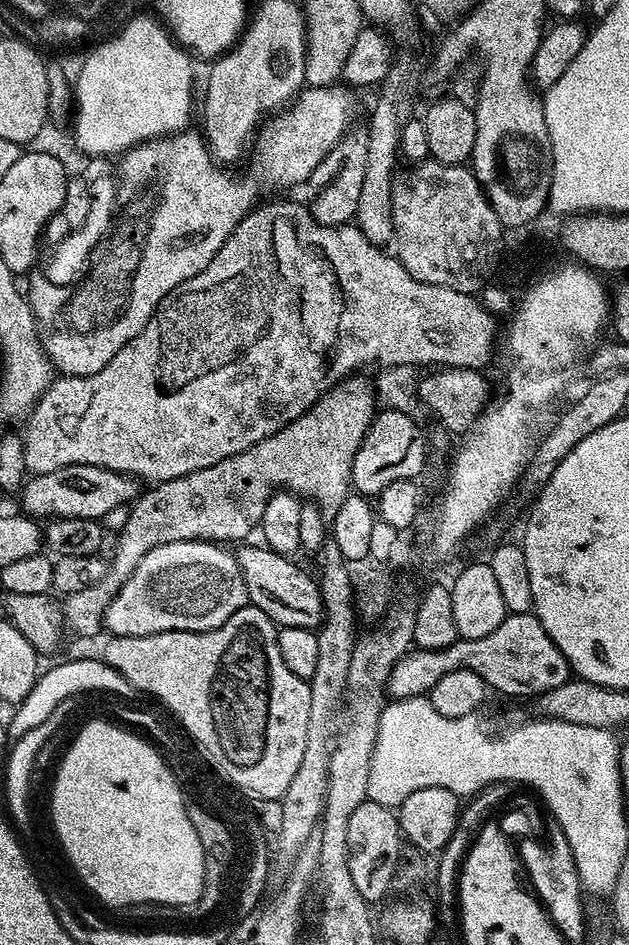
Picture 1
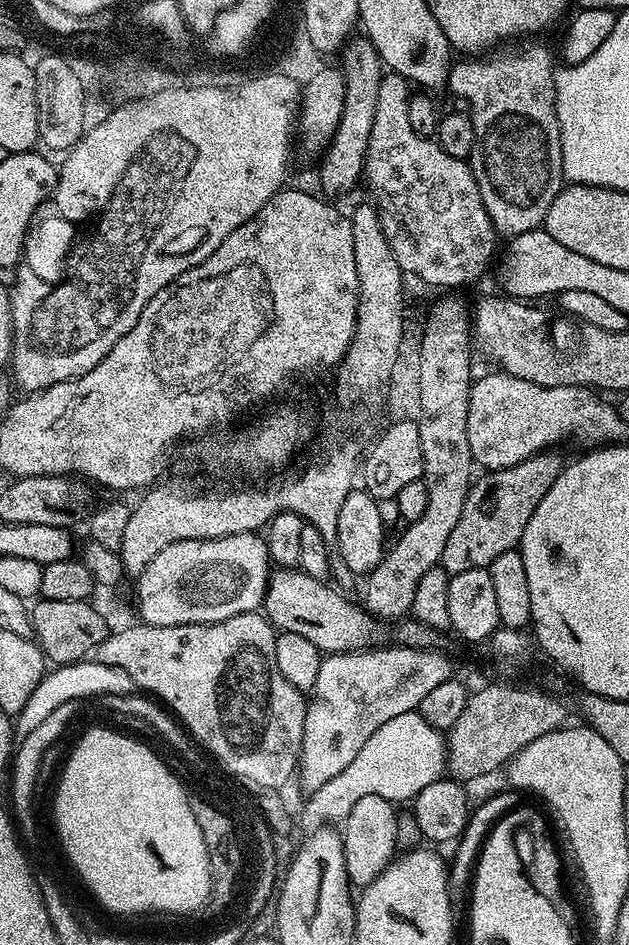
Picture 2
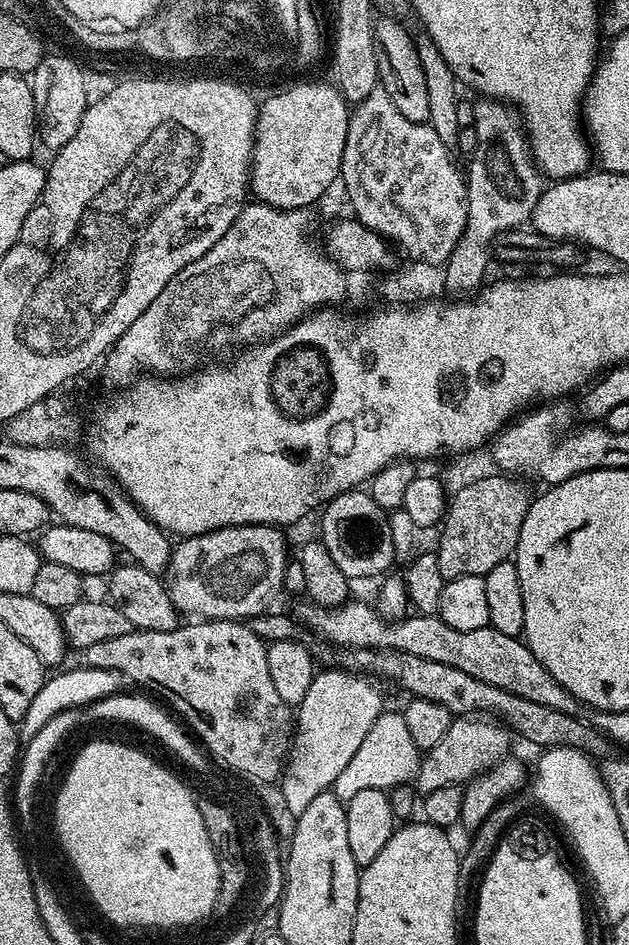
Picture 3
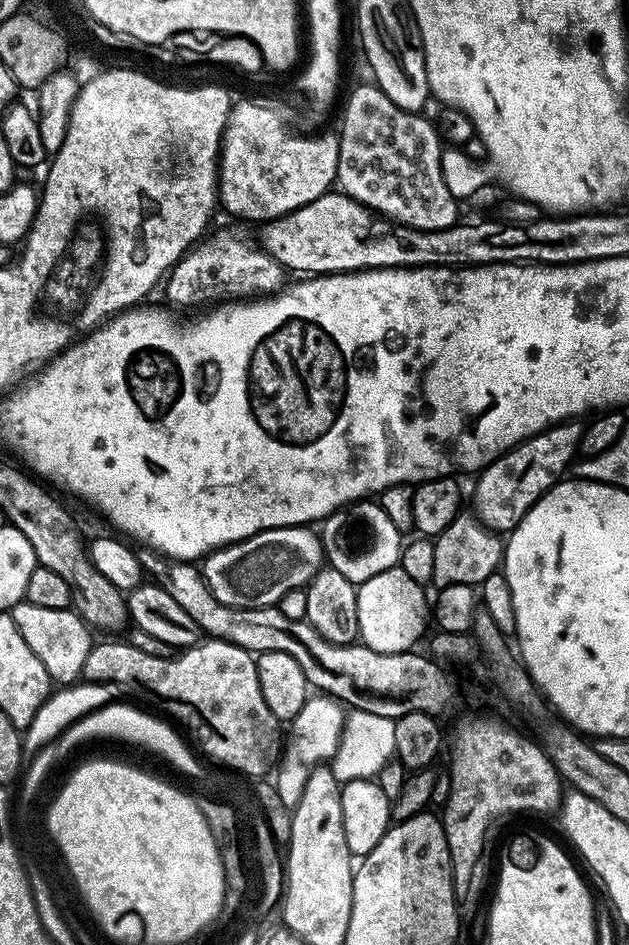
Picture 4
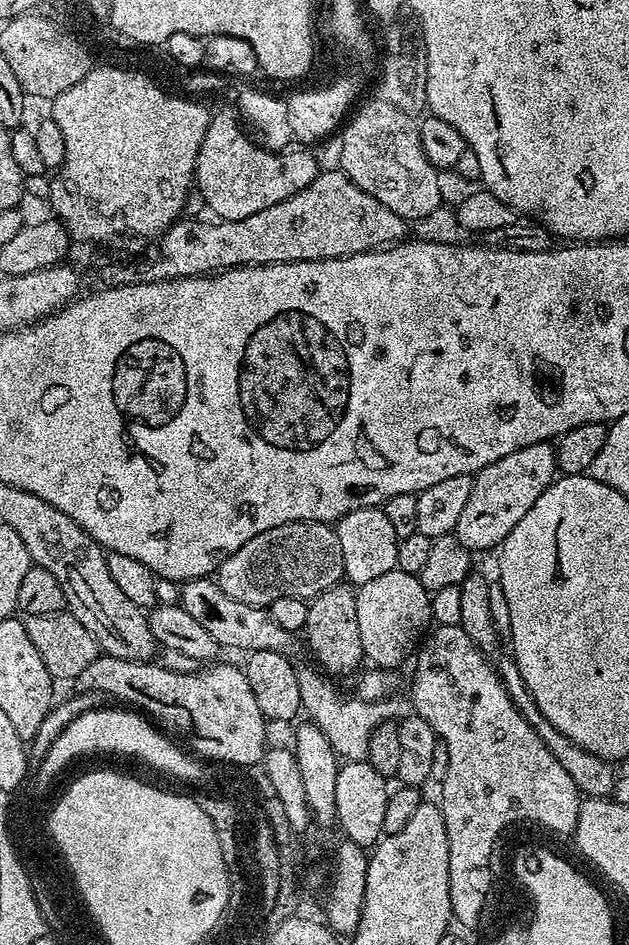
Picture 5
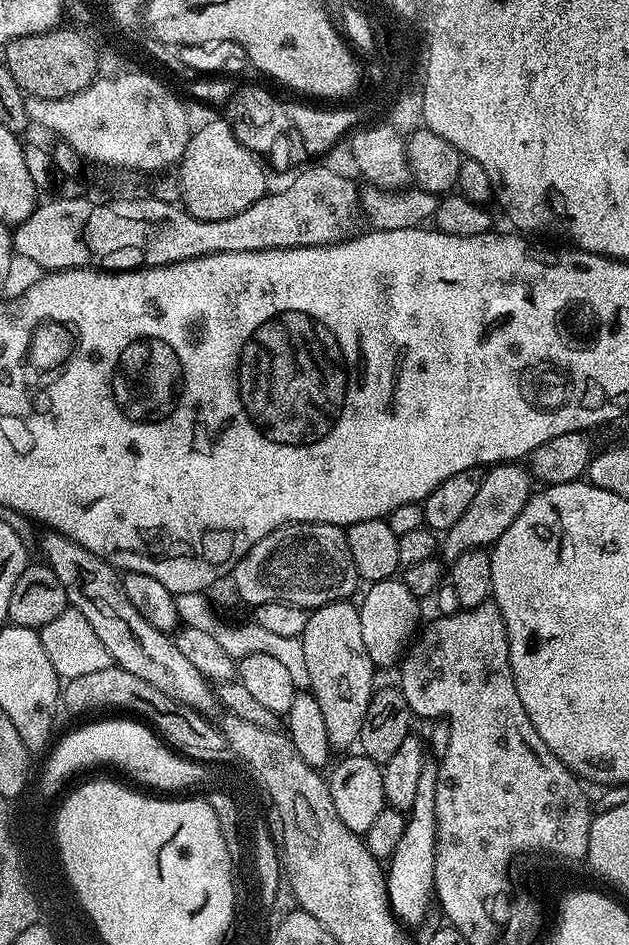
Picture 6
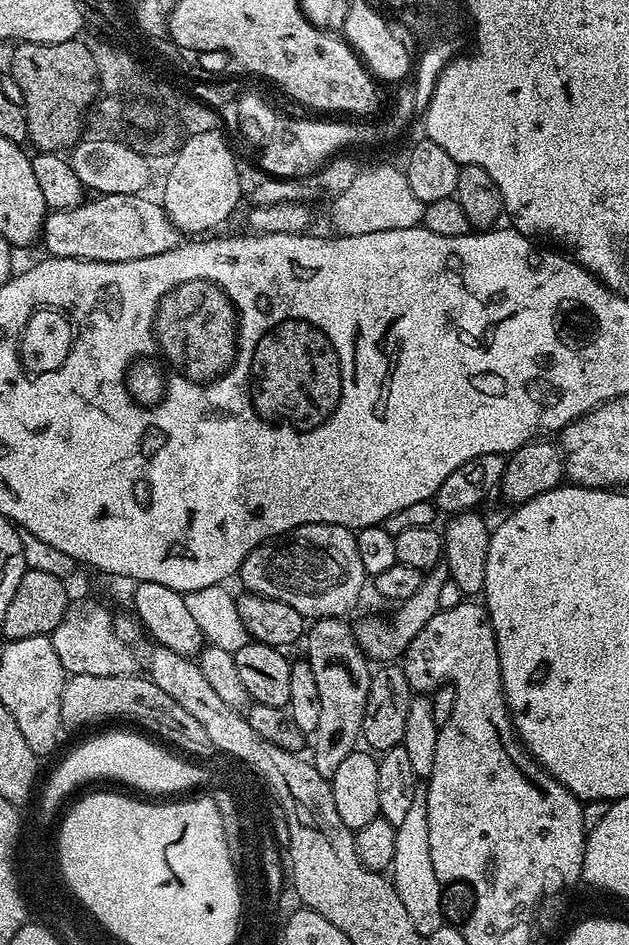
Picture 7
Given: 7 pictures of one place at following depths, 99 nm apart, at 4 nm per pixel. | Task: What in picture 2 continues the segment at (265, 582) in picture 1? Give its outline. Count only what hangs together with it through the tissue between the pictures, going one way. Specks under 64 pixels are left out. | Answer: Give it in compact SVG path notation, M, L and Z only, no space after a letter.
M282 568L273 571L268 577L262 612L273 628L280 632L299 634L301 638L314 642L314 646L318 646L322 654L371 649L379 641L376 639L380 636L381 625L367 608L357 601L356 605L344 596L347 595L338 591L331 583L312 578L295 568Z

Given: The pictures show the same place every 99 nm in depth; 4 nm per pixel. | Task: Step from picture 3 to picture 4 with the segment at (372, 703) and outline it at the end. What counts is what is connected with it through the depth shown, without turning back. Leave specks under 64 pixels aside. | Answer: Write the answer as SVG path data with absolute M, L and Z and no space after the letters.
M327 694L309 695L307 702L298 710L298 714L290 722L282 751L275 769L274 785L279 803L291 810L302 798L302 790L306 790L306 780L316 768L327 765L335 757L344 733L346 708L341 701Z

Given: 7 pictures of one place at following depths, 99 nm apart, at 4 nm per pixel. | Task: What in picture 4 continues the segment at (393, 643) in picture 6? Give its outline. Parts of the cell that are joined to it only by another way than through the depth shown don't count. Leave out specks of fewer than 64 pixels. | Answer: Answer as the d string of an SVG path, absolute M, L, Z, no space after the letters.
M399 565L376 574L357 585L358 632L361 643L382 654L404 653L415 649L430 622L430 600L425 587Z

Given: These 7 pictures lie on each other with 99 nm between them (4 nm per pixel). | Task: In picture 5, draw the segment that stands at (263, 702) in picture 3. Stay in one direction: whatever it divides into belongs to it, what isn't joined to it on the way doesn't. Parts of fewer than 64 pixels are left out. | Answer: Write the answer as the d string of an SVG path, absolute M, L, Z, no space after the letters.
M97 654L94 662L76 676L74 687L80 694L125 700L128 703L125 705L147 714L169 733L181 732L188 739L187 747L200 756L211 753L240 764L259 765L269 743L264 715L258 710L254 690L250 690L243 667L220 663L213 663L196 673L176 674L164 669L159 662Z

